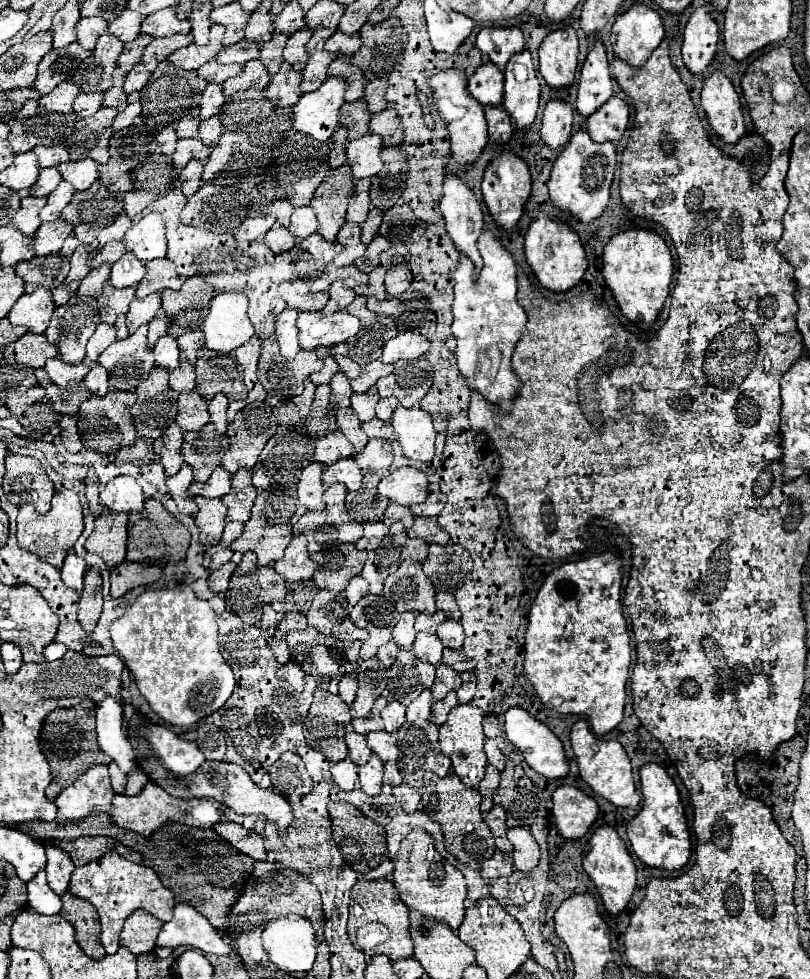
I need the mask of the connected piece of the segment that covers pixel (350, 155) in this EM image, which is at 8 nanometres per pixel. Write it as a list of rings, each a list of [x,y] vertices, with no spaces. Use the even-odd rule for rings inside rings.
[[[365,134],[357,140],[351,140],[347,146],[347,164],[353,168],[355,178],[371,178],[381,172],[383,160],[383,138],[375,134]]]

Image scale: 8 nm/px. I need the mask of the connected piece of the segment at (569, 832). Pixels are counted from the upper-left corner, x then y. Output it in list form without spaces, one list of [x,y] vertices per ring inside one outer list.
[[[559,786],[553,794],[553,818],[563,838],[583,838],[599,816],[599,804],[573,786]]]

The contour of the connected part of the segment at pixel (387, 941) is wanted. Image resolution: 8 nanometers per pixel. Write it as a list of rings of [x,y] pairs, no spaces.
[[[361,880],[351,888],[351,904],[349,904],[349,940],[361,950],[365,956],[385,954],[389,960],[409,958],[413,954],[413,942],[407,934],[409,928],[409,908],[397,896],[397,890],[391,880]]]

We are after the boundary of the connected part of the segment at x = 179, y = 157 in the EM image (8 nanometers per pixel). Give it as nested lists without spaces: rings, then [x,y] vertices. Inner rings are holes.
[[[183,138],[183,140],[177,142],[177,150],[173,154],[173,164],[175,164],[175,168],[183,168],[193,158],[199,158],[201,162],[207,162],[209,152],[211,150],[199,138]]]

